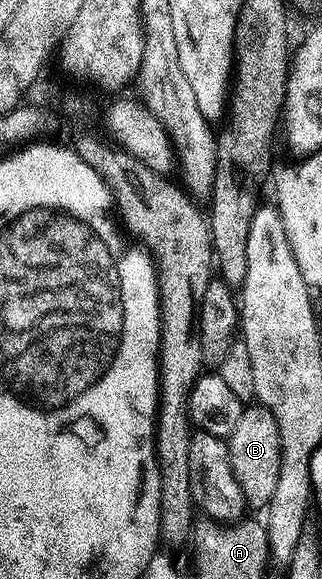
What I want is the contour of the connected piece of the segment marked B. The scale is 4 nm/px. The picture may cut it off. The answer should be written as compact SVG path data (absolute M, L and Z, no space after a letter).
M249 405L240 415L232 433L227 435L226 441L232 471L236 474L245 503L249 507L267 507L268 501L274 496L274 487L278 484L280 471L280 437L274 416L265 406Z

